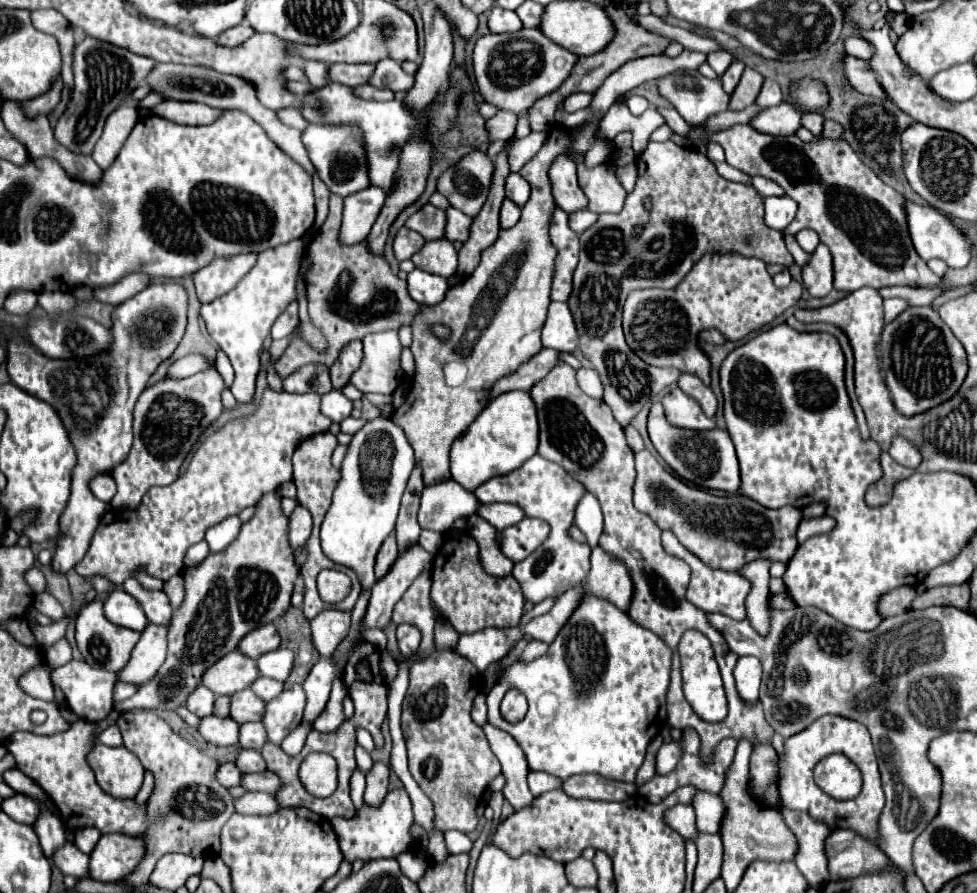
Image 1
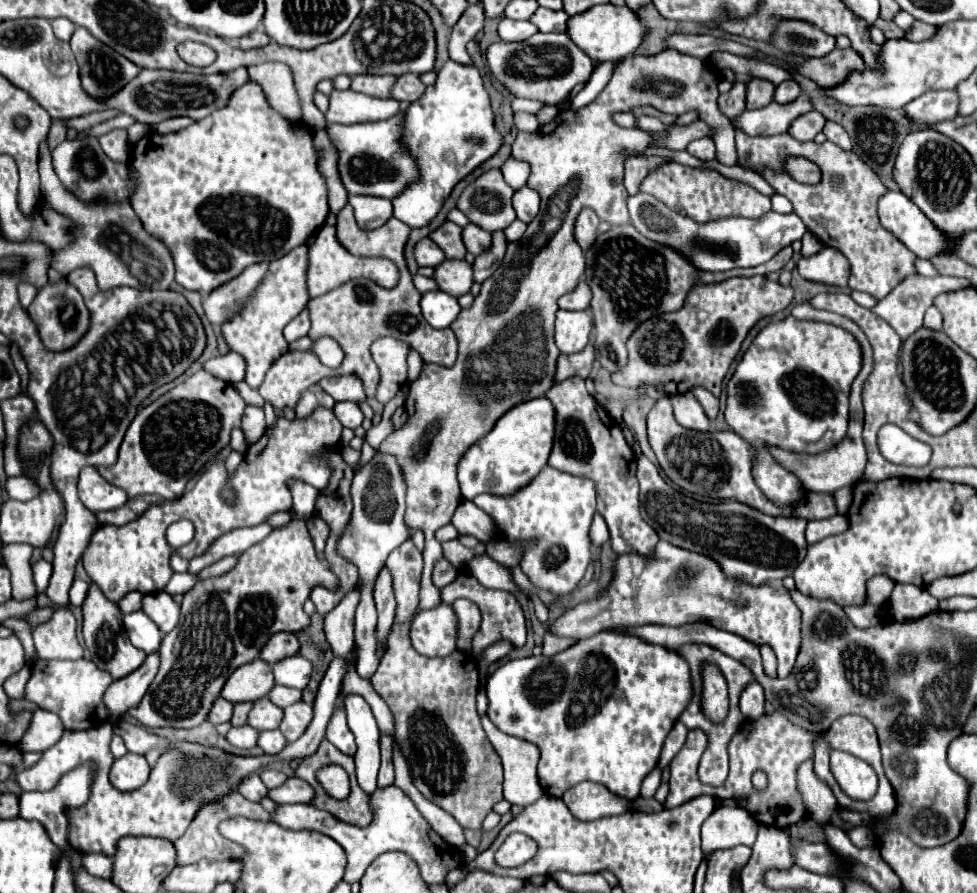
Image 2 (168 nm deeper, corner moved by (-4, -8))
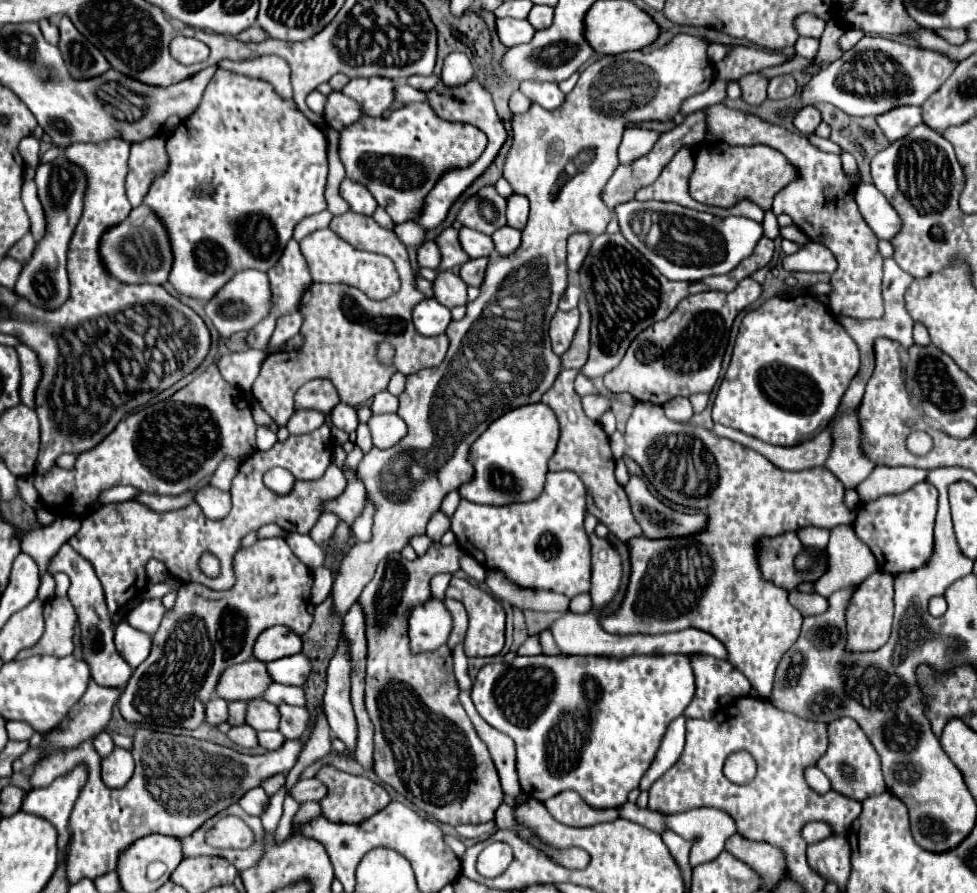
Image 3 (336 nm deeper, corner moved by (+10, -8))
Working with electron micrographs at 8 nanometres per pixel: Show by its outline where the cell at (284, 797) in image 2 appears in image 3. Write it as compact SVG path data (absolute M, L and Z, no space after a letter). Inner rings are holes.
M310 778L310 780L300 780L294 788L292 788L292 796L302 804L308 800L322 800L326 796L326 786L318 780L318 778Z

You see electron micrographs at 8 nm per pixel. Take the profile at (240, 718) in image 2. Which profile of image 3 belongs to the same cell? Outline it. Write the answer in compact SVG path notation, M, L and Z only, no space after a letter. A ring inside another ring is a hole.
M230 702L228 708L230 708L230 718L228 718L228 722L230 722L232 726L240 726L240 724L246 722L246 708L248 708L246 702Z

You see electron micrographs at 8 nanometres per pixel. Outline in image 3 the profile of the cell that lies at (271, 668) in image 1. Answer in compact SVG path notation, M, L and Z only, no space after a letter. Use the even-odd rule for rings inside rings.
M300 652L286 660L270 662L268 672L274 678L274 682L288 686L302 686L310 674L310 660L306 660L306 656Z

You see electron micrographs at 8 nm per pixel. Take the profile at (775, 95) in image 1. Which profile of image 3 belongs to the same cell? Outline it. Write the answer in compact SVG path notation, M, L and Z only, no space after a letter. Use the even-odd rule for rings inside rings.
M790 74L776 76L768 84L768 98L772 98L772 100L790 98L790 96L796 94L796 90L798 90L798 84L796 84L796 80Z

